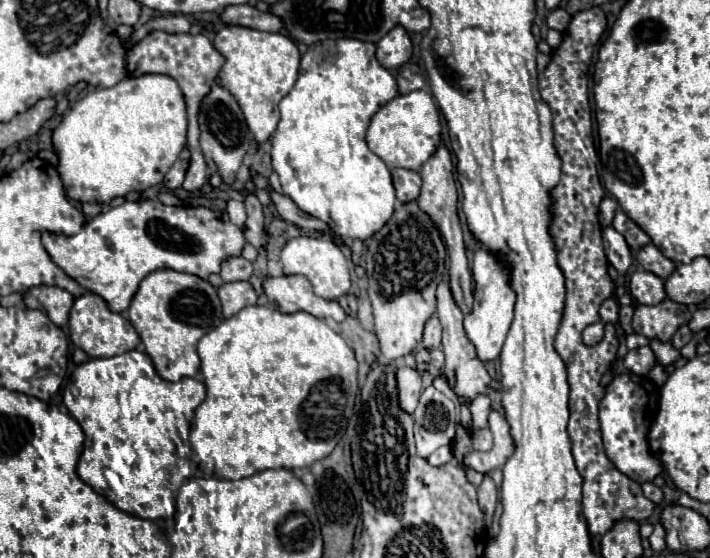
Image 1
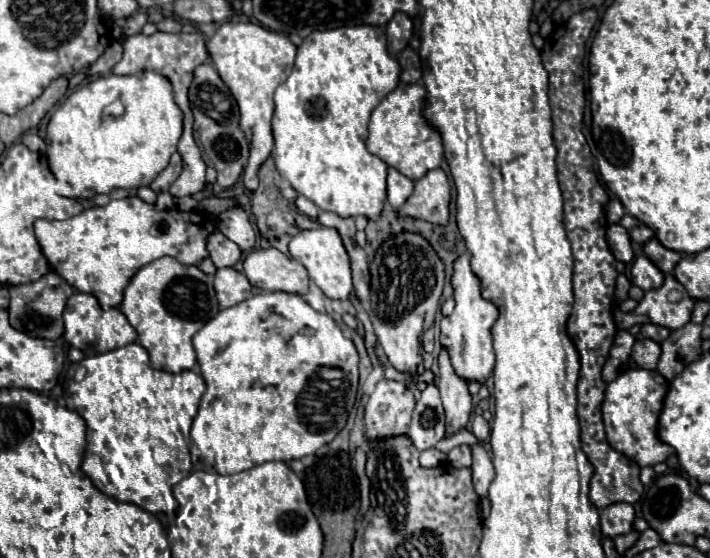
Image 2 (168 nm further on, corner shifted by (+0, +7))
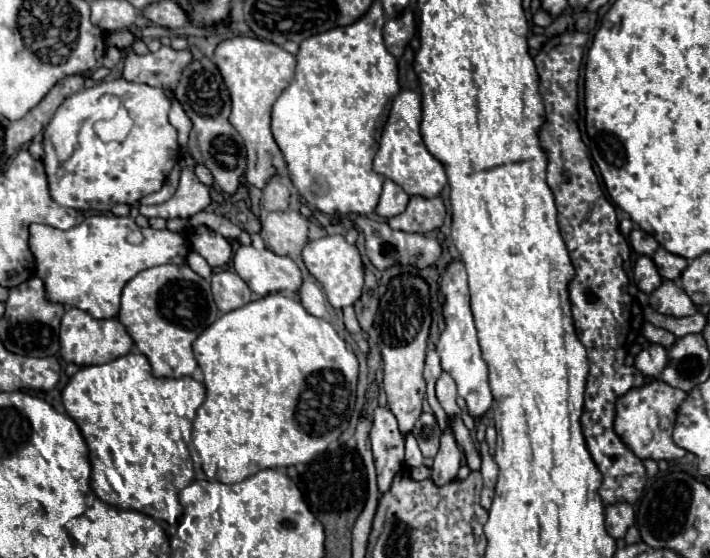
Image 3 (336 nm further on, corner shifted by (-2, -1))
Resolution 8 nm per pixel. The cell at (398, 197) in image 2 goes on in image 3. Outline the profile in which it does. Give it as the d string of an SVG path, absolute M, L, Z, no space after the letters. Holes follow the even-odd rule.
M386 179L382 195L380 195L380 201L378 201L378 207L376 207L376 213L380 217L384 217L384 219L396 217L396 215L404 213L406 205L408 205L408 199L410 197L404 193L404 189L400 185L396 185L394 181Z

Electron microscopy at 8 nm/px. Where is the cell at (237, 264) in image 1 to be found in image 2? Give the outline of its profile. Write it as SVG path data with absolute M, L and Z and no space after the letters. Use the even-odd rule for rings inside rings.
M214 233L208 239L208 251L212 263L222 269L222 267L234 267L242 259L242 251L236 243L226 239L222 233Z

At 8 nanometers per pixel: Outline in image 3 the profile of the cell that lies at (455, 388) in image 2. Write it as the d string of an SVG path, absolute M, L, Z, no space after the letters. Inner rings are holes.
M446 429L446 433L440 439L440 451L434 457L430 479L436 485L446 485L446 483L454 481L458 469L460 469L460 449L456 445L452 431Z

